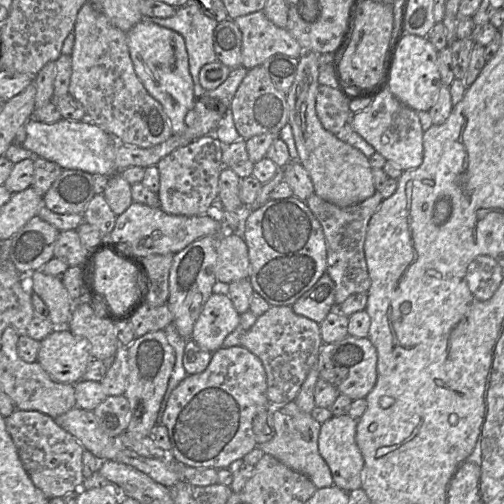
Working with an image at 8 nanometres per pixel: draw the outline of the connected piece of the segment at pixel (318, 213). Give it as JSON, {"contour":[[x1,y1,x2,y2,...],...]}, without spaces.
{"contour":[[375,192,364,201,348,207,338,207,323,200,315,193,305,201,322,226,325,236,327,251,326,273,335,284,336,308,334,309,337,309,350,295,367,293,370,287,371,281,365,260,364,242,370,218,377,211,382,200,380,192]]}

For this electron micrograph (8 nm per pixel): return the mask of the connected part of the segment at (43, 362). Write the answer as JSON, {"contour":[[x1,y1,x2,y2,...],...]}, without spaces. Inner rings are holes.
{"contour":[[56,327,40,342,37,362,59,383,80,381,92,357,86,340,74,335,67,327]]}

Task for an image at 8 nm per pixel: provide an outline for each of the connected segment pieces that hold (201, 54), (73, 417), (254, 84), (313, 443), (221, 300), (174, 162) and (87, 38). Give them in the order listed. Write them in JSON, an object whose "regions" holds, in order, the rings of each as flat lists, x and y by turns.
{"regions":[[[194,3,177,8,171,17,145,19,174,30,184,38,194,96,196,99,209,98,208,91,200,85,199,73,204,65,218,60,213,47,213,34,218,22,205,15]],[[74,407,53,419,101,462,111,460,110,457,115,457,118,450,125,447,118,438,104,432,93,411]],[[262,66,248,70,231,101,231,110,235,128,244,140,260,134,279,134,288,123,286,95,275,87]],[[294,401,273,406,274,436,271,440,258,444,258,447,265,454,272,455,287,467,308,477,317,489,334,485,330,468,318,449,321,423,310,413,302,411]],[[225,290,213,292,194,324,190,339,201,349,213,353,239,327,240,316]],[[213,132,175,149,162,158,156,165,159,171,160,208,170,215,206,215,211,204,218,199,223,150,223,143]],[[89,1,79,10,73,32,75,41,70,55,72,73,68,94,83,106,86,112,86,119,125,145,149,148,166,141,172,135,169,118,161,104,147,92,136,75,129,54,126,33,114,26]]]}

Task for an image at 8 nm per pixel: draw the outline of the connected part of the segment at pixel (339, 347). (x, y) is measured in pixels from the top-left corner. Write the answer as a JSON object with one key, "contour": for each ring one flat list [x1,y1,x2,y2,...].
{"contour":[[348,334,347,336,345,336,341,340,338,340,338,341,333,342,333,343,328,343,328,344,322,345,322,348,320,350,320,354,318,356,318,369,319,369,319,378,326,380,327,382,334,385,340,394,347,395,351,400,365,398,368,395,368,393,372,390,372,388,374,387,374,385,377,381,377,351,368,337,358,338,358,337,354,337,354,336,351,336]]}

